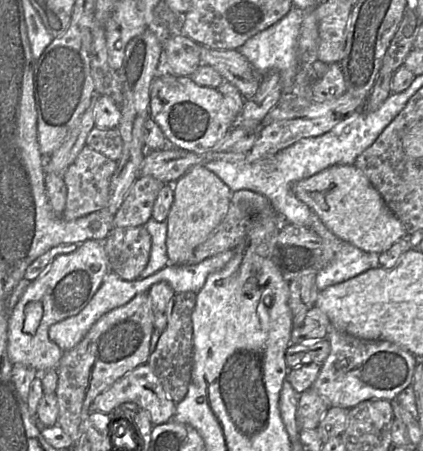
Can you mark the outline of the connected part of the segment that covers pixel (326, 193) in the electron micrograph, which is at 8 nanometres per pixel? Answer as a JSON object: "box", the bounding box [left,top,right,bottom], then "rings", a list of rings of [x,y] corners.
{"box":[292,165,407,254],"rings":[[[333,165],[311,177],[292,185],[294,195],[304,202],[338,238],[365,252],[381,254],[394,243],[407,237],[406,230],[398,217],[391,211],[385,200],[369,179],[355,165]]]}

